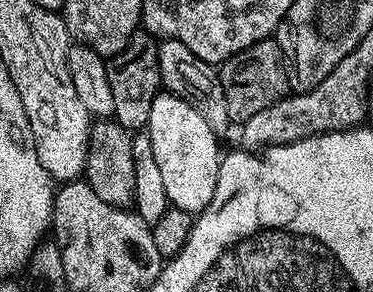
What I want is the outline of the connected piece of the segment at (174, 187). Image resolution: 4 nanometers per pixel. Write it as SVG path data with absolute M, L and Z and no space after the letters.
M161 91L150 103L150 119L146 126L150 135L150 147L154 147L154 160L166 186L169 206L190 214L197 214L208 206L218 181L218 167L222 148L216 142L217 130L202 119L199 111L177 93Z

